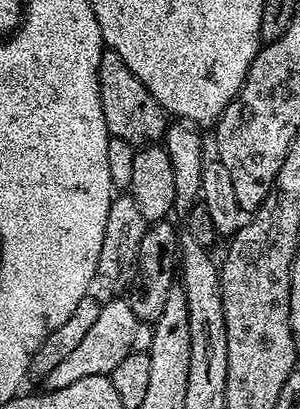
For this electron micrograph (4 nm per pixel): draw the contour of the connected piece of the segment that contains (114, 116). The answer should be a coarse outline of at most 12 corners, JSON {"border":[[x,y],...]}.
{"border":[[102,51],[99,102],[110,136],[164,141],[167,113],[119,54]]}

